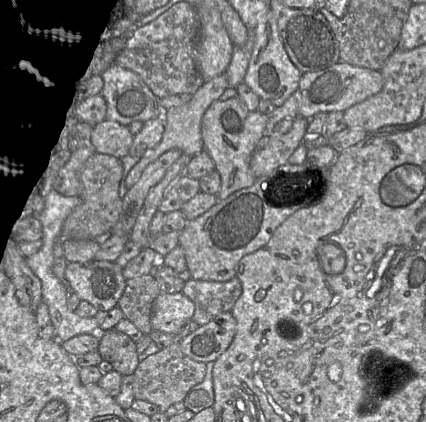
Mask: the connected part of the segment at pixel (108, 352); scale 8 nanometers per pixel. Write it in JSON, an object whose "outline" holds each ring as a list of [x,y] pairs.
{"outline":[[[116,329],[99,333],[99,337],[98,352],[102,359],[109,362],[113,370],[122,376],[133,374],[140,362],[135,342]]]}

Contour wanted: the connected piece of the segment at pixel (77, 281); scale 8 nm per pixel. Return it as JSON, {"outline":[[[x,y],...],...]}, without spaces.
{"outline":[[[111,261],[68,262],[65,276],[70,291],[99,312],[118,306],[126,286],[123,268]]]}

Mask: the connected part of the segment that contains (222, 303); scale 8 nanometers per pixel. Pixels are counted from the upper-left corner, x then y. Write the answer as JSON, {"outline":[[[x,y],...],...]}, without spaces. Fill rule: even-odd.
{"outline":[[[237,277],[228,281],[193,280],[185,282],[182,293],[193,301],[195,311],[192,320],[205,325],[223,312],[231,312],[242,292]]]}

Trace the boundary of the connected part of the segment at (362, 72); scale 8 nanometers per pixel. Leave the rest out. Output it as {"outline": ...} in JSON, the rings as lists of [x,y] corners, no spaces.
{"outline":[[[339,61],[323,70],[302,73],[298,85],[298,115],[311,119],[317,113],[344,112],[365,99],[377,94],[383,87],[379,70],[353,66]]]}

